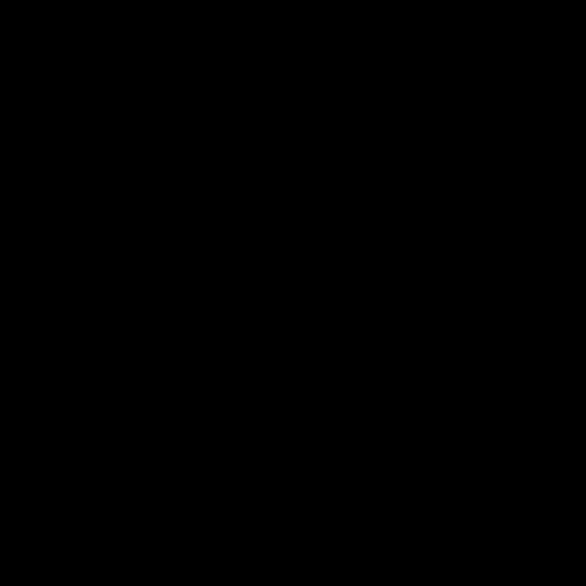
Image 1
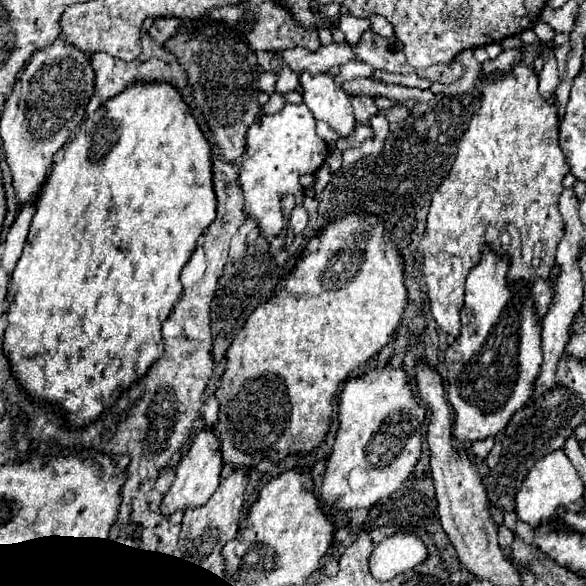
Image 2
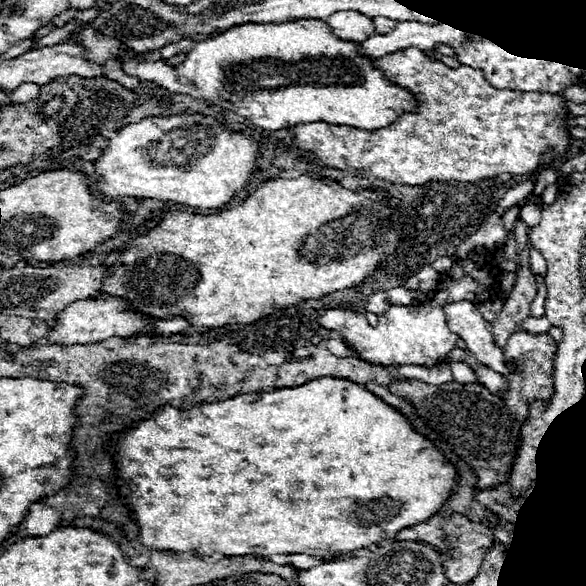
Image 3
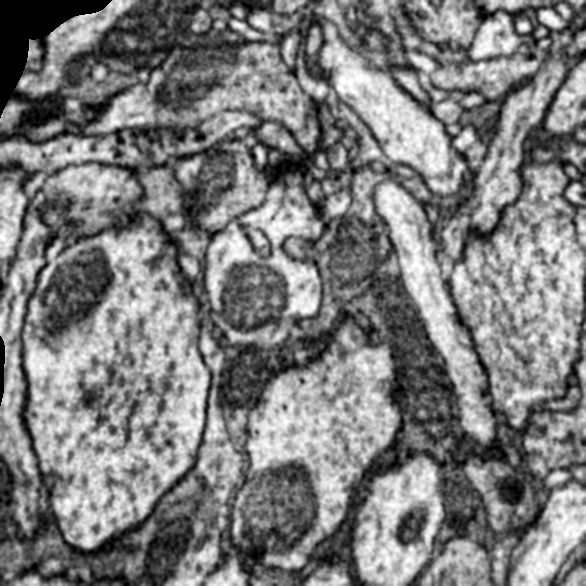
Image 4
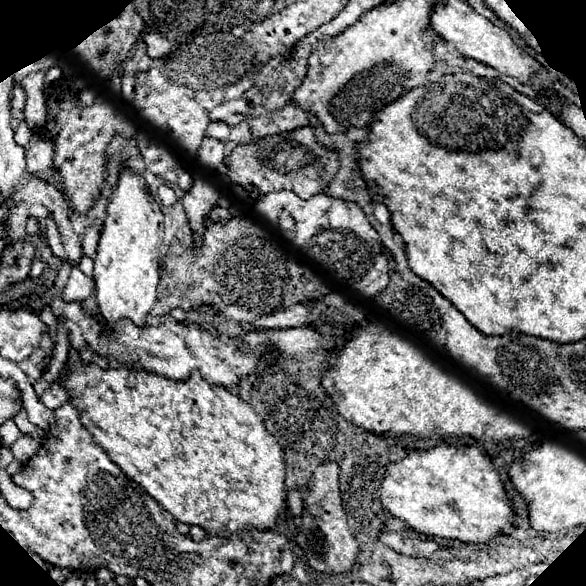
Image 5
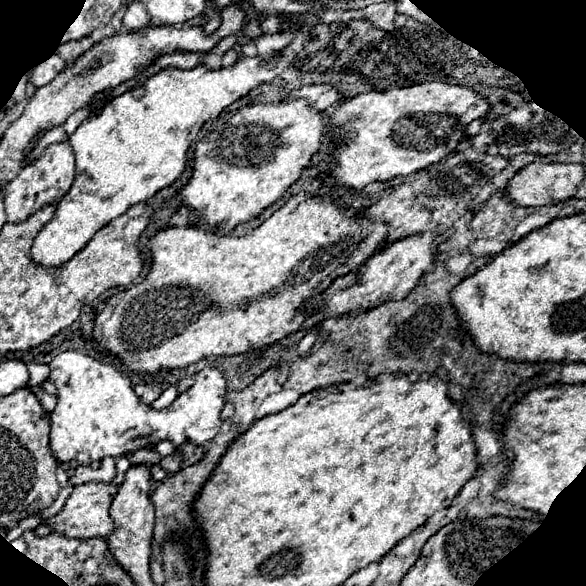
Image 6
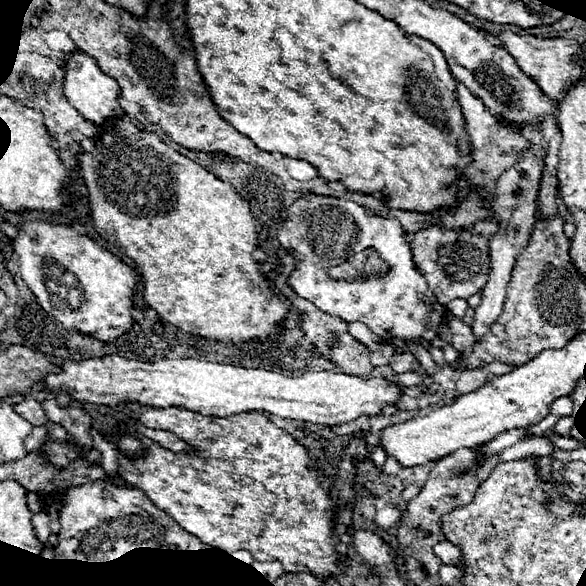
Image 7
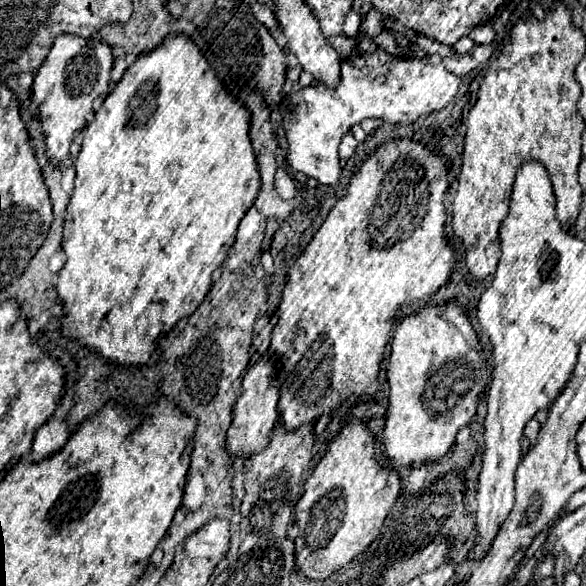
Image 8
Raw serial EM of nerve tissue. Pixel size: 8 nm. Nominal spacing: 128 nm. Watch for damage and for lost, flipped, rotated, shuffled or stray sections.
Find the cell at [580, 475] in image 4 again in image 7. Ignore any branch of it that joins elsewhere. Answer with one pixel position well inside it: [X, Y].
[38, 435]

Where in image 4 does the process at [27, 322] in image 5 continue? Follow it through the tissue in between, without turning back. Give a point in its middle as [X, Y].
[572, 107]

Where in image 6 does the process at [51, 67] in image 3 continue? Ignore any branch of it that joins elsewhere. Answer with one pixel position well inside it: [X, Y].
[139, 142]

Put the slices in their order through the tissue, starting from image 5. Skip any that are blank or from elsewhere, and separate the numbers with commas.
5, 4, 7, 2, 3, 8, 6

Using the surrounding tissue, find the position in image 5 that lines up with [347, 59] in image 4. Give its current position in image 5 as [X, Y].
[118, 126]

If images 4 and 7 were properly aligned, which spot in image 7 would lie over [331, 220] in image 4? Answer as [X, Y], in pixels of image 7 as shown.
[360, 332]

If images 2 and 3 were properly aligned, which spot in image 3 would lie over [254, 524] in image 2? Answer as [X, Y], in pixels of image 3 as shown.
[35, 253]

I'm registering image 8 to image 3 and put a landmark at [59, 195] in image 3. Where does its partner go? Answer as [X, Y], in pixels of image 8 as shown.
[360, 513]

